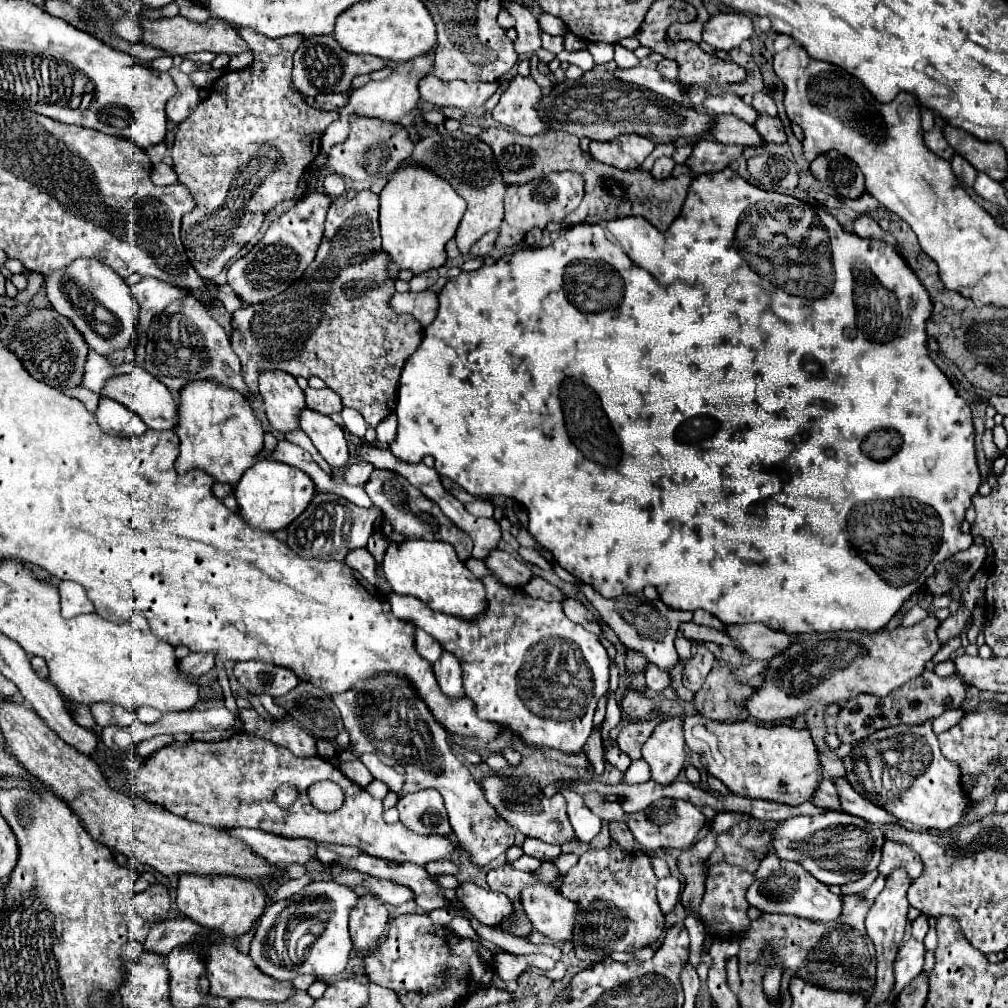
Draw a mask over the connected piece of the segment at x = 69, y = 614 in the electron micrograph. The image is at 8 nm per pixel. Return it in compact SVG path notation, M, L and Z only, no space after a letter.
M59 582L59 596L61 596L61 614L65 618L73 618L79 614L93 612L93 604L85 598L85 590L73 582Z

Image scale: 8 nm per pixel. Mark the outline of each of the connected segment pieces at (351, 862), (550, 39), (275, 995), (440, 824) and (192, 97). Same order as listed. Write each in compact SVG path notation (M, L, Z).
M361 856L361 858L341 858L345 866L357 866L357 870L365 870L377 878L399 882L411 888L415 894L429 894L429 896L443 896L441 888L431 880L429 872L411 862L393 862L377 856Z
M541 30L541 48L549 50L553 54L559 54L563 50L563 36L551 36Z
M225 942L225 946L209 946L207 958L209 958L209 982L213 996L253 998L259 1002L285 1002L295 994L295 986L291 982L279 982L263 974L249 956L237 952L233 942Z
M433 788L401 796L397 808L401 812L401 822L417 834L437 834L437 836L453 834L443 798Z
M171 68L169 74L177 84L177 94L167 102L167 118L169 120L185 120L201 102L201 90L191 82L187 74L179 68Z

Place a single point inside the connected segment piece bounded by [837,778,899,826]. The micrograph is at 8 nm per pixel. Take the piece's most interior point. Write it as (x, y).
(854, 803)

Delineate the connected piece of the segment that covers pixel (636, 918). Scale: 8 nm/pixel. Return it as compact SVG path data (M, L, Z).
M615 842L611 844L611 852L587 850L579 858L579 862L565 874L565 884L561 888L561 894L565 894L565 898L569 898L581 906L581 914L577 916L577 930L573 934L577 958L587 960L587 962L599 962L615 950L625 952L629 946L655 944L665 930L665 916L661 914L657 896L655 896L657 882L659 882L659 878L653 872L647 852L637 850L635 856L627 858L621 854L621 848Z

